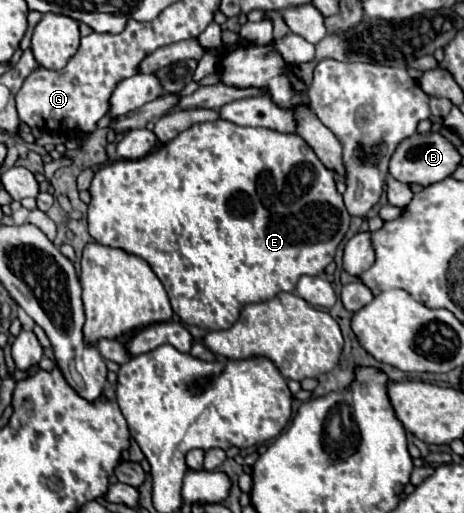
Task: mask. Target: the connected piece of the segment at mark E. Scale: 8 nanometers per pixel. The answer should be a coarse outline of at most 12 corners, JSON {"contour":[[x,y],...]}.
{"contour":[[197,123],[103,165],[91,237],[181,321],[323,273],[351,219],[299,135]]}

